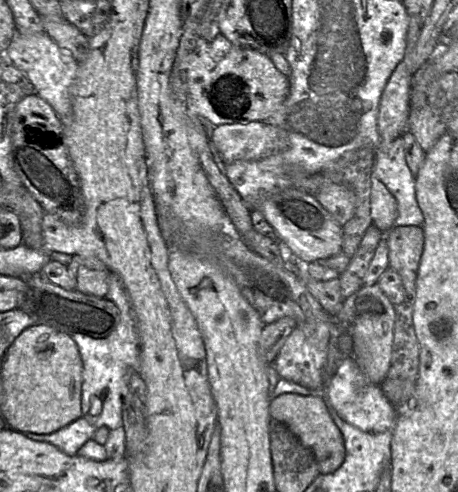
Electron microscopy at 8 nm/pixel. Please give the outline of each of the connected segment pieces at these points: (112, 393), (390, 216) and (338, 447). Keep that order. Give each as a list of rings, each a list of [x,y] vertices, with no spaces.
[[[116,274],[109,277],[108,283],[109,289],[105,298],[119,309],[119,322],[116,328],[106,337],[70,334],[78,346],[83,362],[80,417],[50,434],[24,433],[29,439],[50,443],[70,456],[77,455],[80,448],[93,438],[100,427],[112,430],[122,426],[123,406],[129,393],[129,371],[138,372],[140,367],[140,339],[127,291],[121,278]]]
[[[372,179],[370,212],[373,224],[382,232],[394,227],[397,217],[397,202],[394,196],[379,180]]]
[[[282,394],[271,400],[269,414],[271,419],[285,424],[300,442],[312,451],[321,474],[333,473],[342,465],[345,458],[344,440],[322,397]]]

